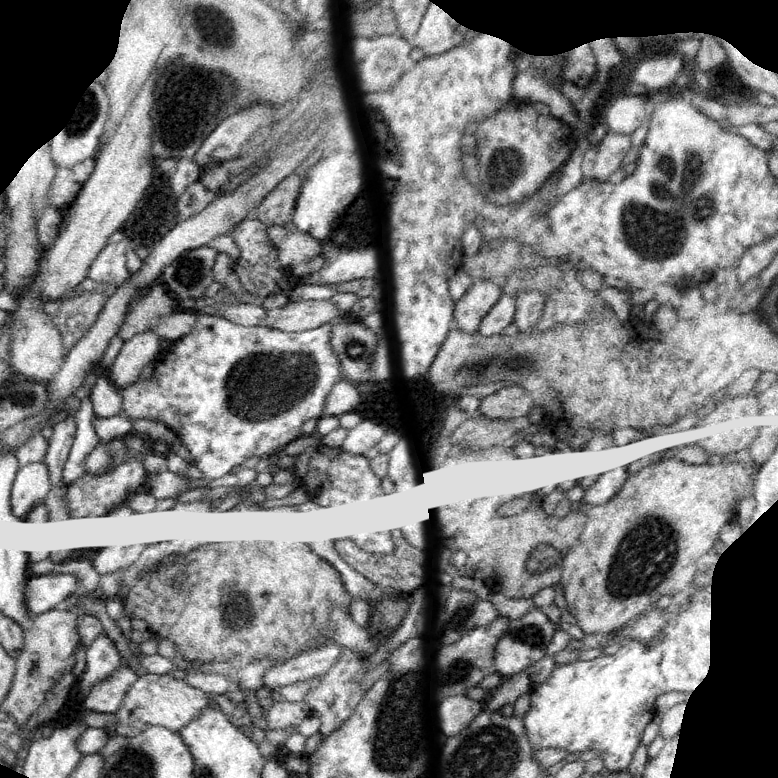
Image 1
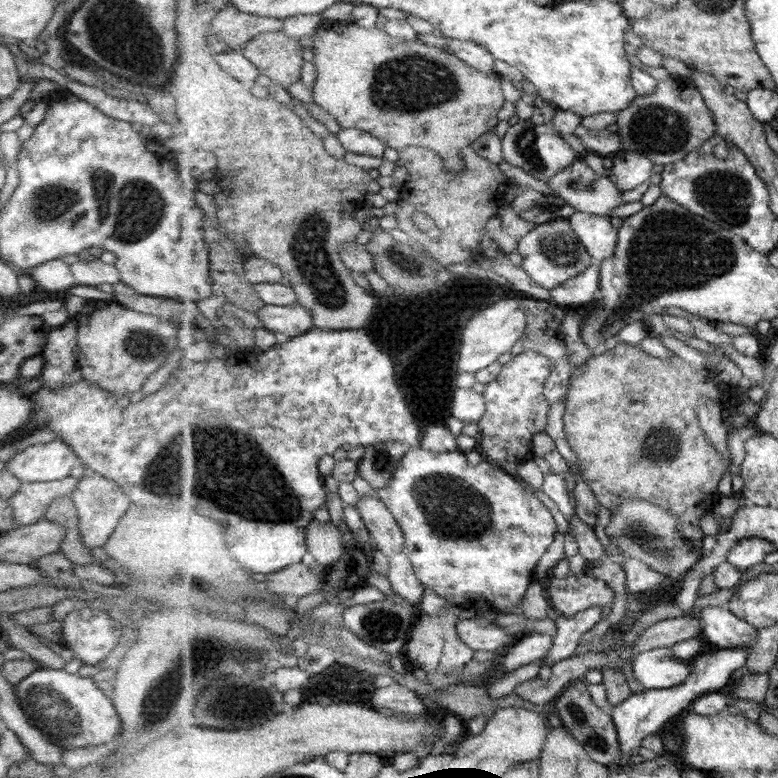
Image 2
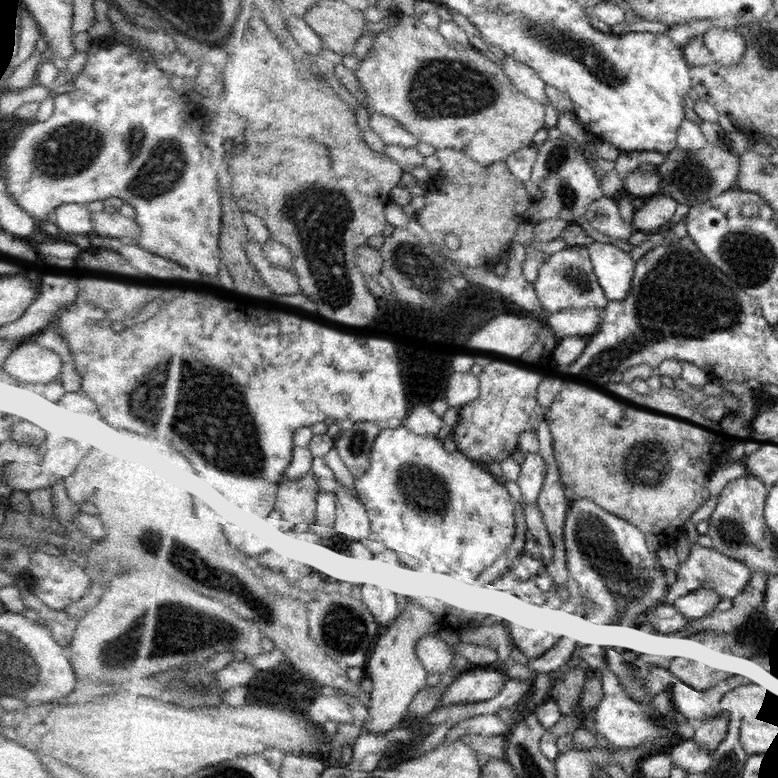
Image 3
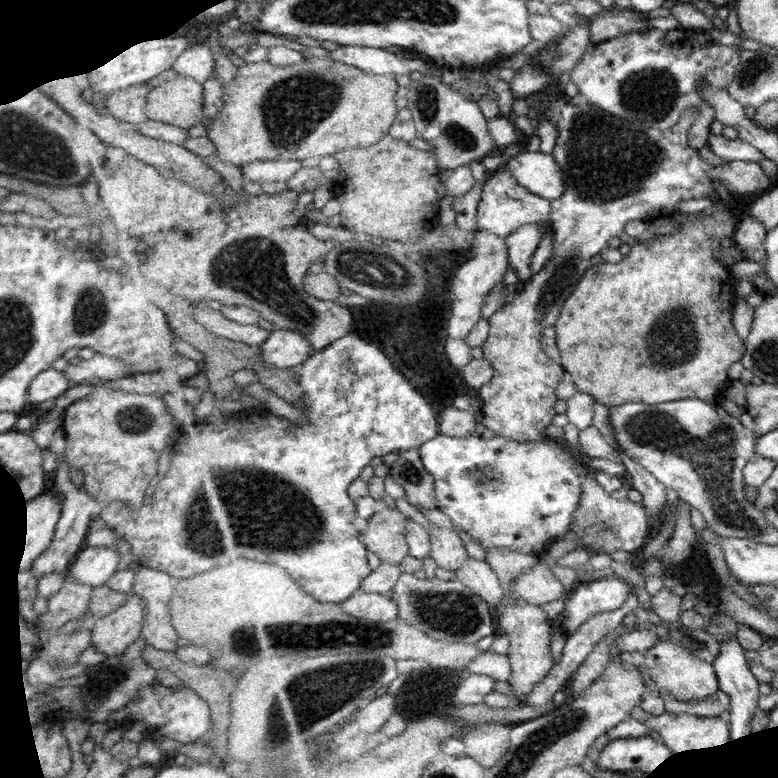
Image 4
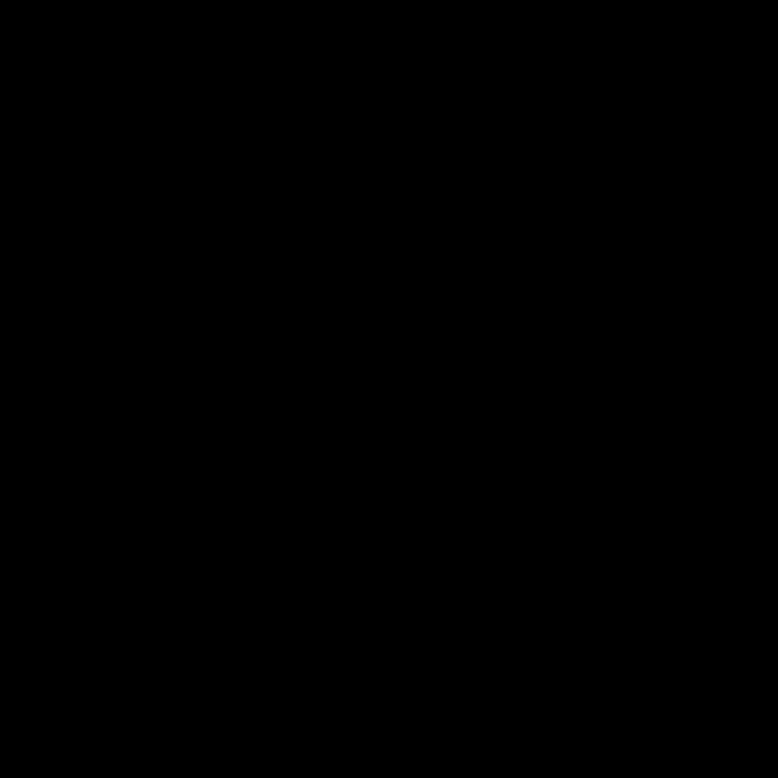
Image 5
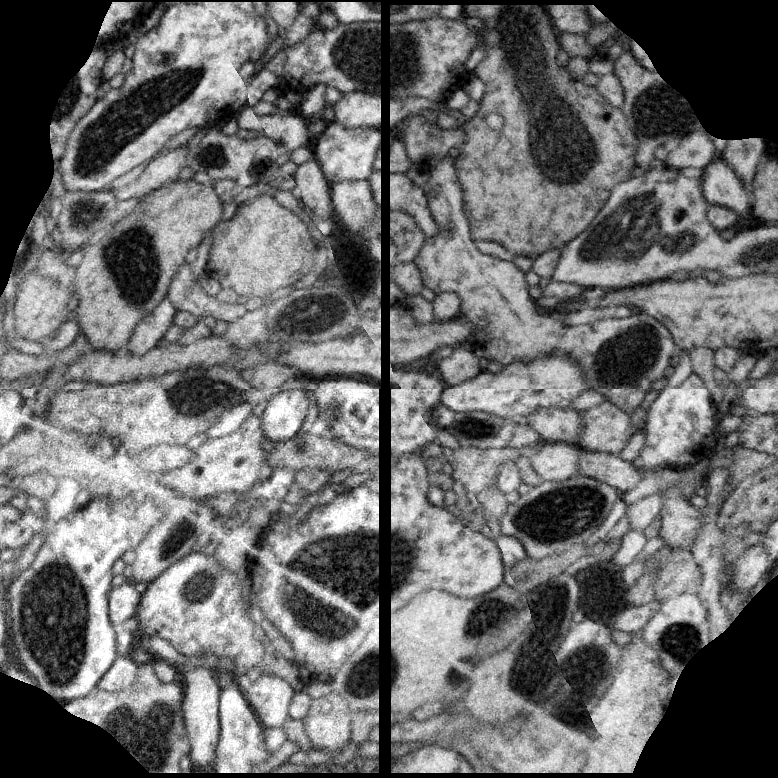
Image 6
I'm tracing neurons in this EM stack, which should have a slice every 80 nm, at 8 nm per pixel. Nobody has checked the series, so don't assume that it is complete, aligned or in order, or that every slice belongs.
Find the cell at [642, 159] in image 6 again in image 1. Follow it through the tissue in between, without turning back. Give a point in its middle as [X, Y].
[165, 702]

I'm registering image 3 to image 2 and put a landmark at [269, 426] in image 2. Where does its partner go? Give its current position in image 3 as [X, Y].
[255, 381]

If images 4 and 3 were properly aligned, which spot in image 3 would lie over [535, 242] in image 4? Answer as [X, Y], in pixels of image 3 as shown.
[578, 329]

